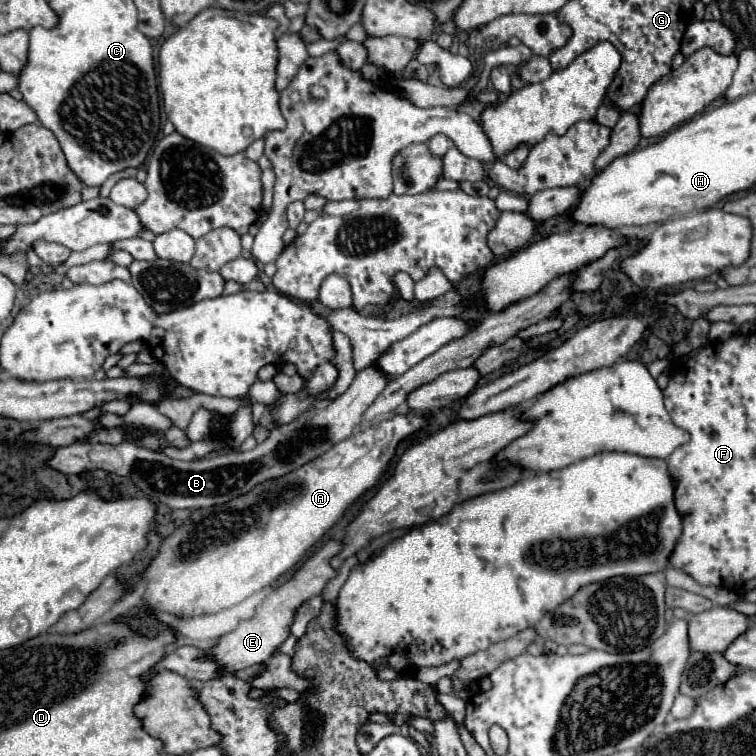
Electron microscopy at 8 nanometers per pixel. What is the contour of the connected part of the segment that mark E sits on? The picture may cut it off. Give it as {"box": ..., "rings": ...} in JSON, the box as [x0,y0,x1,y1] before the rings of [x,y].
{"box":[206,541,340,675],"rings":[[[328,541],[326,545],[322,545],[312,557],[308,557],[304,561],[304,565],[282,585],[278,585],[264,601],[262,605],[256,607],[256,613],[250,619],[242,619],[238,623],[236,629],[232,629],[230,633],[222,635],[216,645],[212,649],[206,651],[206,655],[218,665],[222,675],[236,675],[238,671],[264,663],[274,651],[276,647],[290,635],[288,627],[292,623],[292,615],[296,611],[296,607],[304,601],[308,601],[314,595],[320,595],[320,591],[324,589],[324,585],[328,583],[328,579],[332,579],[336,575],[336,571],[328,565],[330,557],[334,557],[340,551],[340,541]]]}

